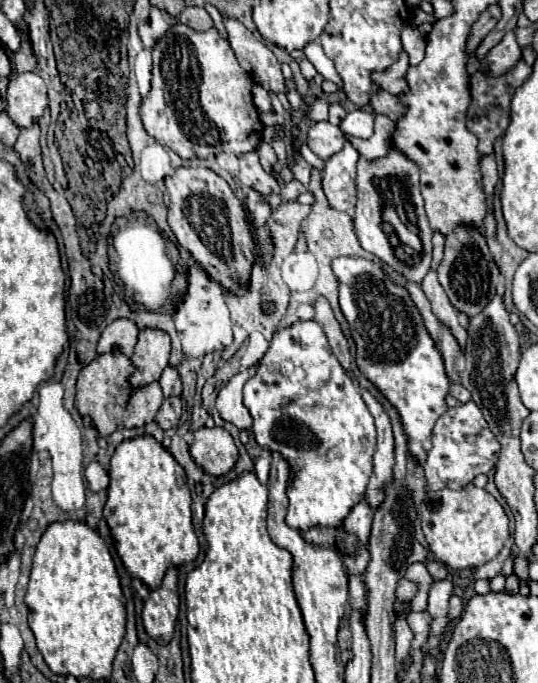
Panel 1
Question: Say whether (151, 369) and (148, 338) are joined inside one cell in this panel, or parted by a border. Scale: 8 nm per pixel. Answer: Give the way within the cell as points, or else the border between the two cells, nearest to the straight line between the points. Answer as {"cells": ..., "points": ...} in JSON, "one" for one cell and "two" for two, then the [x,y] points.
{"cells":"one","points":[[153,353]]}

